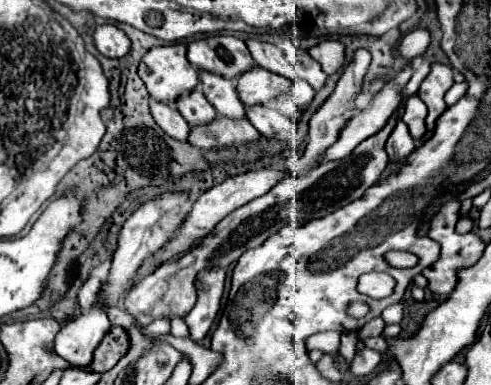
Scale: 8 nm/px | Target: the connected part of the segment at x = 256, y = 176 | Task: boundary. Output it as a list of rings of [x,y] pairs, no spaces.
[[[259,169],[259,171],[249,171],[249,173],[243,173],[243,175],[237,175],[237,177],[229,177],[229,179],[225,179],[223,183],[219,183],[219,185],[211,187],[209,191],[205,191],[205,193],[197,199],[197,203],[191,207],[191,211],[187,213],[183,225],[175,231],[175,235],[173,235],[159,251],[155,251],[149,259],[143,261],[143,265],[141,265],[139,271],[137,271],[137,279],[143,279],[143,277],[151,275],[157,267],[161,267],[163,263],[171,261],[175,255],[185,253],[197,239],[201,239],[203,235],[207,235],[207,231],[211,231],[211,229],[215,227],[215,223],[219,223],[219,219],[227,217],[231,211],[243,207],[245,203],[253,201],[255,197],[265,195],[265,193],[267,193],[271,187],[275,187],[275,183],[279,183],[285,175],[287,175],[287,173],[285,173],[285,171],[279,171],[279,169]]]

